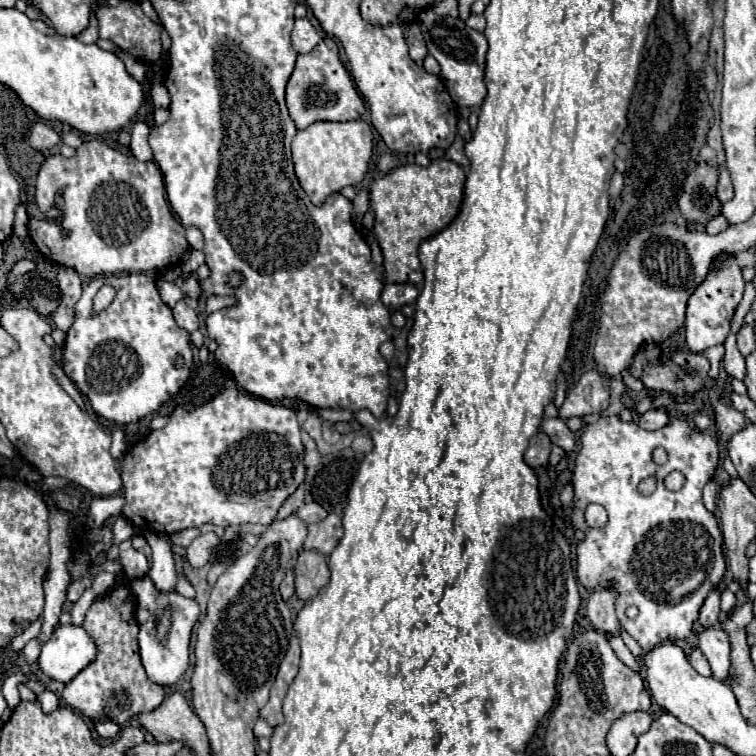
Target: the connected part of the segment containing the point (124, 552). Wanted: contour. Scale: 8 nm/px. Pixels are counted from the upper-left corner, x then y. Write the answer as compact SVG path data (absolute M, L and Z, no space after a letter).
M131 540L123 542L119 546L119 552L123 562L121 578L105 596L97 598L89 606L83 620L85 632L91 636L91 640L97 646L97 656L63 688L61 702L63 706L83 714L91 722L111 720L123 726L141 712L155 710L163 702L165 690L159 688L157 684L151 684L151 680L147 678L137 646L137 634L139 634L139 624L135 620L137 602L131 594L131 582L143 578L149 572L149 560L145 558L145 554L141 554L131 546Z

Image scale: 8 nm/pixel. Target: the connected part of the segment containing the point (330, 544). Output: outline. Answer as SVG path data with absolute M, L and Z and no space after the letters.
M329 514L325 520L309 524L309 536L303 548L329 556L331 548L335 548L335 544L339 542L339 536L343 536L342 519L337 514Z

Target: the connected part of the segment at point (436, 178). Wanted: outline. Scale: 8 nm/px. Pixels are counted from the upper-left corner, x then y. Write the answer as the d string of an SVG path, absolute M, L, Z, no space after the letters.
M447 158L431 160L425 168L417 164L397 166L373 182L369 194L371 210L375 214L373 232L383 252L383 270L385 276L389 274L389 282L409 282L415 286L423 282L417 248L457 216L463 200L463 186L465 170Z

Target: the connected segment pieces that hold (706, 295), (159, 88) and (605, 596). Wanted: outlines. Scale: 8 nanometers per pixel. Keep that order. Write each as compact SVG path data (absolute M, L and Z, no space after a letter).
M719 256L719 260L715 260L715 268L711 270L711 276L707 276L703 284L699 284L699 288L693 292L687 304L687 318L685 318L687 340L685 342L691 352L703 352L711 346L725 342L735 308L743 298L743 288L745 288L745 282L741 276L741 268L737 266L737 258Z
M153 84L151 88L151 100L153 100L153 106L155 108L167 108L171 98L169 98L169 92L163 84Z
M605 584L603 590L593 592L589 596L587 618L599 632L605 632L609 636L621 634L621 624L615 616L615 592L611 590L611 584Z

